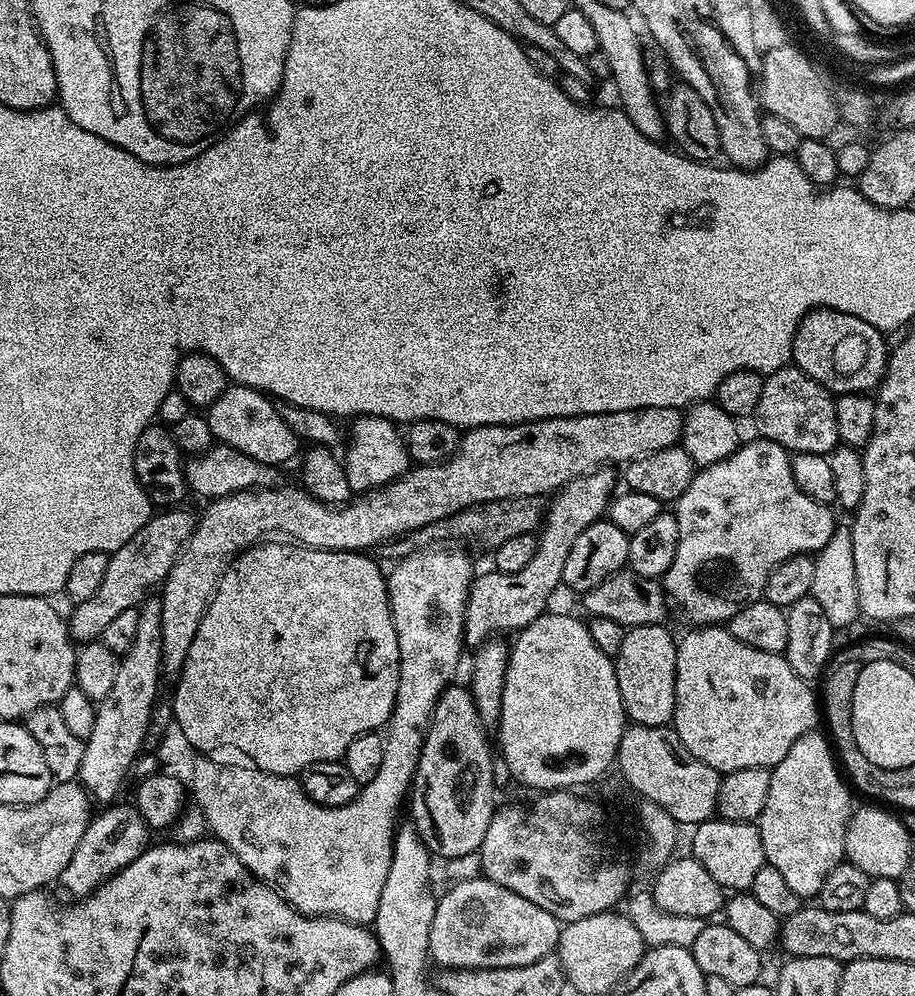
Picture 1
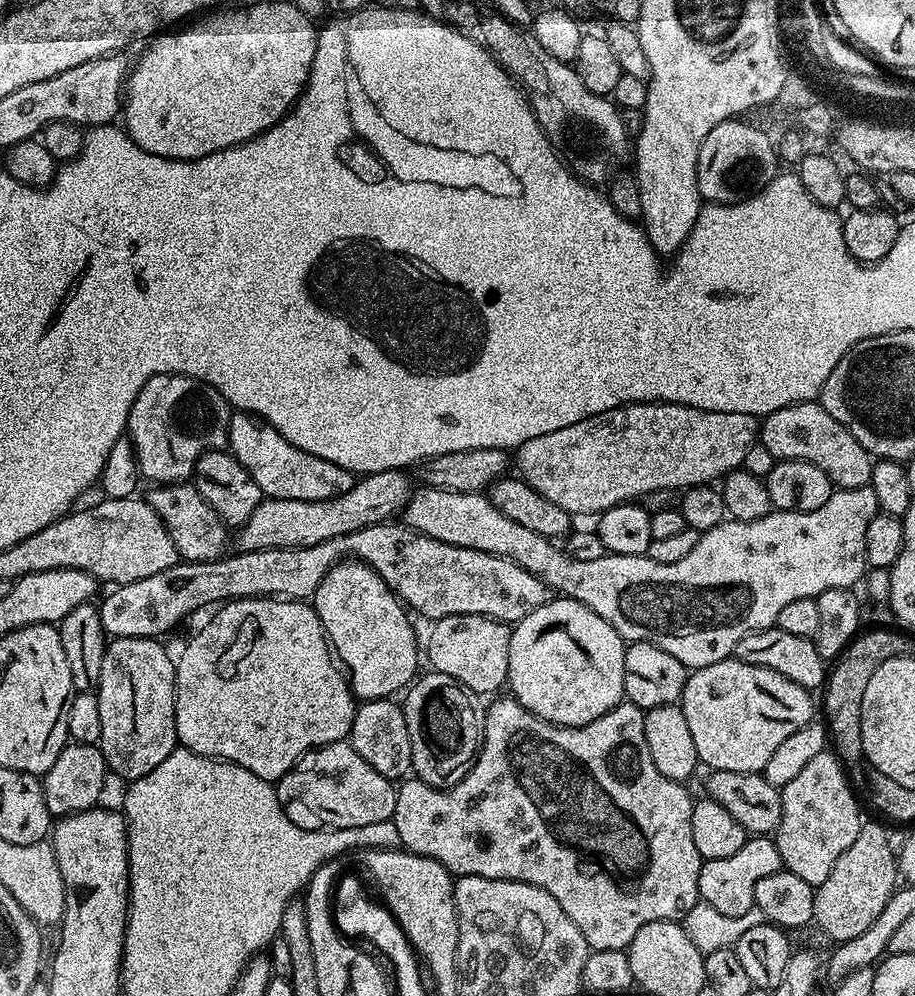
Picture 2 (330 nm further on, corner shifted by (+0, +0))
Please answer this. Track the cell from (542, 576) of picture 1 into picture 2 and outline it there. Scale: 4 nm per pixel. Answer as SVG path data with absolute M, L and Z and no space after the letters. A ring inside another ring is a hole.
M454 614L450 618L442 618L431 625L432 633L428 636L428 652L426 648L426 660L430 663L431 671L450 674L462 686L466 686L472 692L485 694L484 692L499 693L508 682L508 667L510 666L510 638L512 628L503 624L501 620L492 620L489 616L478 614Z

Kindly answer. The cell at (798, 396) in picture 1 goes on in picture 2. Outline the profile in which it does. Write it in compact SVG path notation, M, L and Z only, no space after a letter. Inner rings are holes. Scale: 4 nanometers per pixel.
M801 402L771 409L759 425L758 440L770 450L770 454L774 454L776 461L801 460L818 466L837 489L866 488L872 483L874 457L846 426L842 426L842 422L830 418L819 402Z

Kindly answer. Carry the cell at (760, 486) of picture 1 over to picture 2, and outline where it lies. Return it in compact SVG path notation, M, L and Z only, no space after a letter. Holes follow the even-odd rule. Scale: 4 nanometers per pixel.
M871 486L836 490L822 506L818 506L818 510L773 510L754 522L725 518L721 524L714 526L714 530L701 532L698 546L694 546L694 550L690 550L682 562L669 564L649 560L647 555L605 554L589 561L578 561L561 547L555 548L556 544L546 536L506 518L487 495L478 492L447 492L441 488L423 487L413 491L411 500L404 507L402 520L412 531L421 532L438 542L495 554L522 566L522 570L530 570L530 574L534 574L534 578L538 578L553 593L582 602L594 610L594 614L606 618L606 622L610 622L610 626L614 626L614 630L625 641L650 642L658 646L658 650L674 654L674 658L678 658L685 668L695 670L729 659L746 634L773 627L778 614L790 602L798 602L798 598L815 598L835 588L855 589L866 575L866 526L870 526L877 515Z

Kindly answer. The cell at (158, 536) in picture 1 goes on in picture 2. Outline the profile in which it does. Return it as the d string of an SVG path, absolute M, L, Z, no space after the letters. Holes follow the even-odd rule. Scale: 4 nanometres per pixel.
M386 470L361 475L346 494L322 502L261 499L245 524L239 525L234 544L240 552L267 548L305 548L318 542L333 540L371 524L383 524L399 517L412 498L414 485L404 470Z

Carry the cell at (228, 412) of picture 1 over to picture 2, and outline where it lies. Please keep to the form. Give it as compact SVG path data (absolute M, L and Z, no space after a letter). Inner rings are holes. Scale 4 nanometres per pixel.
M233 411L228 427L227 451L258 482L261 493L269 500L293 500L294 502L322 502L346 494L356 484L357 477L326 458L306 454L298 450L274 426L270 426L251 412Z

